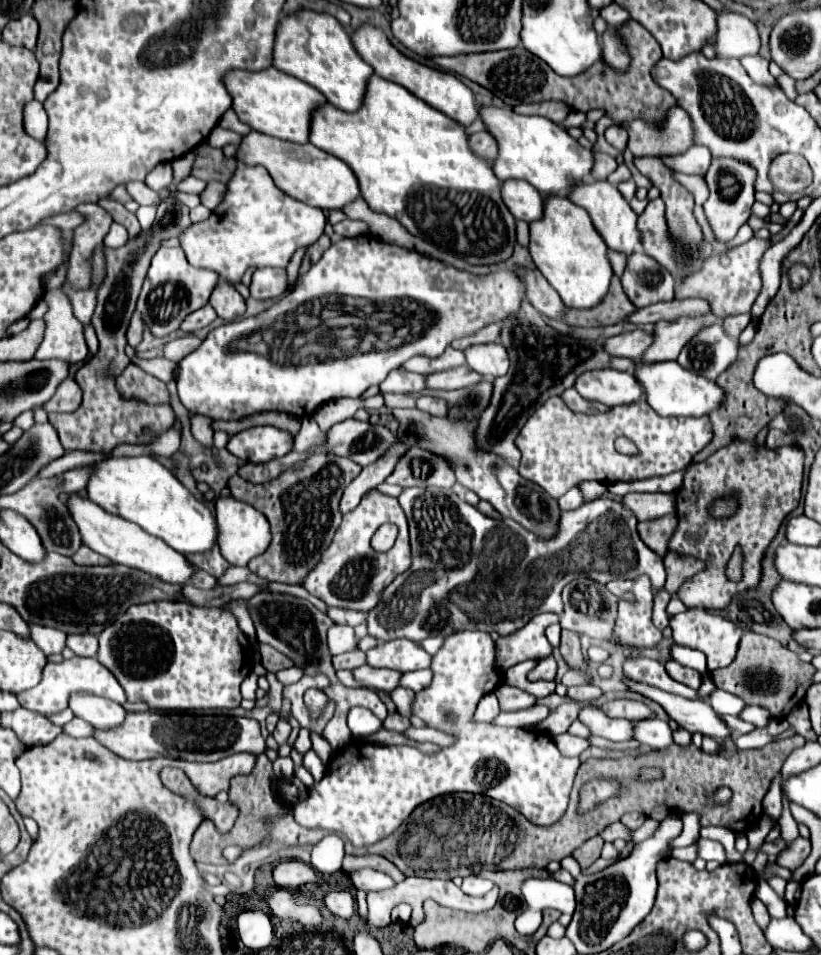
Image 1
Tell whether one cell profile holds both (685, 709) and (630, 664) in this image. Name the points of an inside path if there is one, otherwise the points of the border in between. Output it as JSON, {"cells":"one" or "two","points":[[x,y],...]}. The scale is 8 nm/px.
{"cells":"two","points":[[625,677],[635,682],[655,686],[655,688],[660,688],[665,690],[665,692],[670,692],[683,698],[699,698]]}

